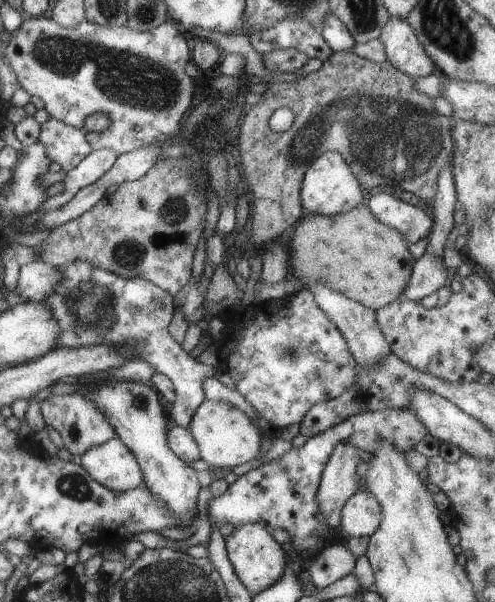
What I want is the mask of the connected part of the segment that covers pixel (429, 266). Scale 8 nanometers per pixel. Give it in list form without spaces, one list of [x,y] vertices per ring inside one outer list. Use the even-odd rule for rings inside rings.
[[[431,253],[419,257],[414,263],[409,285],[405,287],[400,297],[401,301],[420,301],[444,287],[447,280],[447,267],[443,260],[444,257],[439,259]]]

